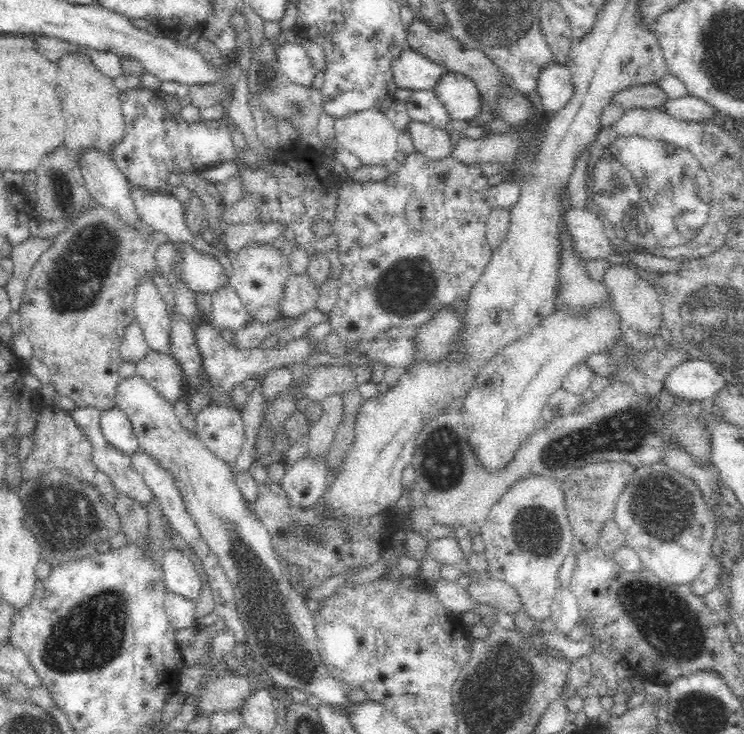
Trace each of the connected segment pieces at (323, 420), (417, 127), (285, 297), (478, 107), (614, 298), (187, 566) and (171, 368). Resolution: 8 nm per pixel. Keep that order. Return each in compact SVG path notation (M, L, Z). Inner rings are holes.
M337 393L330 394L321 401L321 408L320 418L310 424L307 431L310 453L314 455L328 452L336 438L335 434L344 416L343 396Z
M410 121L406 130L411 133L414 148L432 160L443 159L453 153L450 135L442 128L431 123Z
M290 272L284 278L282 292L278 296L276 306L280 315L295 318L305 314L308 310L315 309L319 287L311 280L308 274L295 274Z
M448 72L431 90L450 119L468 121L484 109L477 86L462 75Z
M606 262L604 266L604 276L601 282L606 289L608 299L612 303L612 307L620 313L620 317L624 320L624 326L630 327L645 336L647 333L655 333L660 331L659 325L662 323L661 306L659 303L658 293L653 288L653 283L645 281L644 276L638 275L628 265L611 264Z
M174 548L165 551L162 557L160 567L164 589L196 602L201 586L192 561L182 551Z
M148 352L142 362L136 366L136 375L140 376L153 390L166 401L174 404L182 394L183 370L172 355L164 356Z

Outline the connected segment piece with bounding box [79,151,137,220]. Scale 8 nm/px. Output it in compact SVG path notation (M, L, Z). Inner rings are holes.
M88 151L79 165L84 184L94 201L119 212L125 220L136 218L130 183L112 159L104 158L96 151Z

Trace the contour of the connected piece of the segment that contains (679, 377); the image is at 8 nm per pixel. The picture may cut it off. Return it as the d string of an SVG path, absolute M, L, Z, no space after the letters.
M689 359L680 364L662 386L686 399L709 401L728 386L728 381L714 364L701 359Z

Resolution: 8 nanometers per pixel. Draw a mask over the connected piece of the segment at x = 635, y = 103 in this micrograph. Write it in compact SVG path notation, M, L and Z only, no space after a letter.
M657 84L628 87L618 93L614 102L621 103L626 109L644 107L664 109L672 99Z

